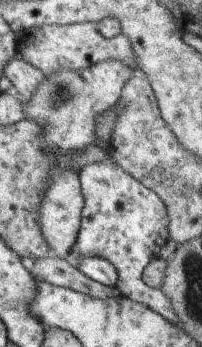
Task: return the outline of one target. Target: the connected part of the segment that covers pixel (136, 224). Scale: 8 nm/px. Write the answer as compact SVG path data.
M112 161L87 164L79 170L78 175L83 209L79 231L66 260L76 265L82 255L103 258L114 267L117 276L114 287L121 297L148 307L177 326L168 299L158 289L147 288L141 281L143 270L169 239L169 218L164 203Z

